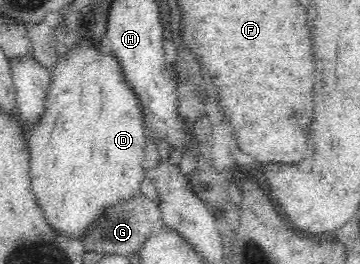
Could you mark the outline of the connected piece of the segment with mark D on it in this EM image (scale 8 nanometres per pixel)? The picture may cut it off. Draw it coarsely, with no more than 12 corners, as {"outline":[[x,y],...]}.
{"outline":[[82,42],[29,134],[44,221],[83,242],[141,194],[140,102]]}

